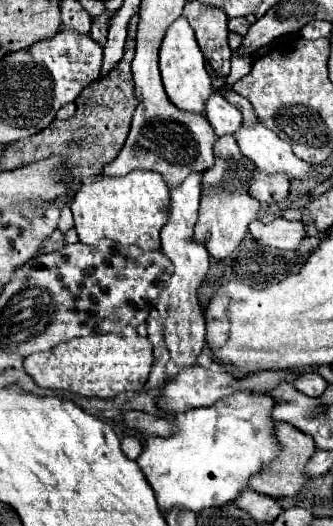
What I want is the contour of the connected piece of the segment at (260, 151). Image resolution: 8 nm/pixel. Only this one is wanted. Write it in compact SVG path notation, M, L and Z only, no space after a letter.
M257 124L257 126L241 126L239 128L239 134L235 134L235 140L239 142L239 148L241 152L259 168L263 170L265 174L285 174L289 180L305 180L307 174L309 174L309 164L303 162L301 158L297 158L289 146L289 142L281 140L279 136L275 136L271 130L267 130L263 124Z

